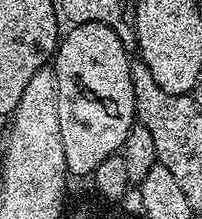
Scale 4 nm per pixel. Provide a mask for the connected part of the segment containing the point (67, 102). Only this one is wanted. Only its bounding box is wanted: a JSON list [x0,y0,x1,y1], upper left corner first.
[53,22,136,175]

